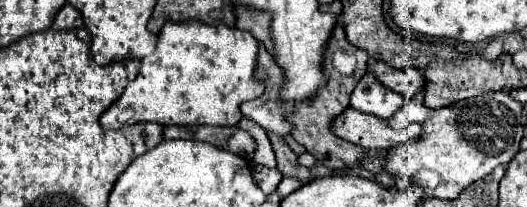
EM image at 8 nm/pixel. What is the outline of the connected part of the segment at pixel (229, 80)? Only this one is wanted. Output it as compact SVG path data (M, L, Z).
M189 21L189 23L165 23L161 33L159 33L159 39L157 39L157 47L153 51L153 55L145 57L141 63L141 71L139 75L127 85L127 89L123 91L123 95L101 115L99 123L103 129L121 129L123 125L133 125L133 123L141 123L141 121L153 121L153 123L161 123L161 125L178 125L178 126L193 126L193 125L237 125L239 119L241 119L241 103L243 101L249 101L249 99L257 99L261 97L265 85L255 77L255 69L257 69L257 49L259 49L259 43L257 39L249 33L249 31L241 31L237 27L227 27L223 23L217 23L217 25L205 25L201 21Z

